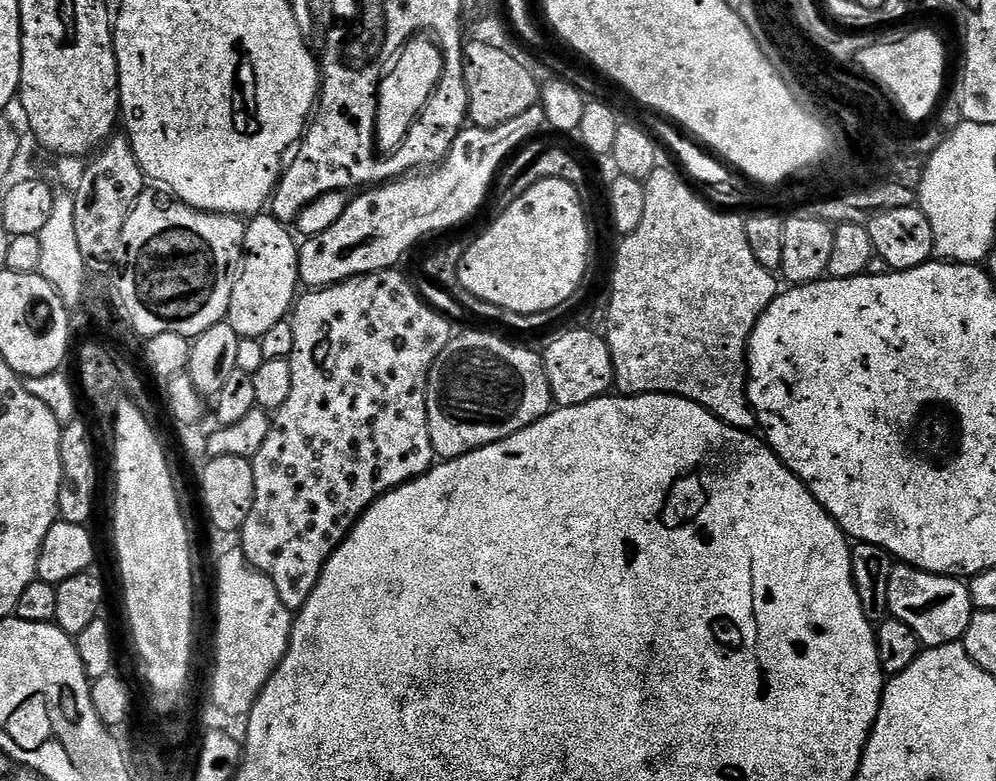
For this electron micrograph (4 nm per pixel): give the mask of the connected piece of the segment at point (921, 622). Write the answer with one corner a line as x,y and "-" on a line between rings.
896,566
892,570
891,586
895,592
894,612
897,619
910,626
921,645
937,648
943,644
963,641
974,611
968,584
963,579
955,576
935,576
933,572
921,572
919,568

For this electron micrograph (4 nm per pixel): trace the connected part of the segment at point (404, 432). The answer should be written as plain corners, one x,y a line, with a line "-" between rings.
387,270
366,273
364,276
350,277
340,284
326,288
308,290
297,299
294,311
291,313
292,329
294,330
294,350
290,357
292,366
292,389
290,398
275,413
271,421
270,431
266,439
259,441
258,447
251,457
252,469
258,473
256,477
256,497
252,503
250,514
246,518
244,527
238,533
239,547
242,549
245,560
264,576
269,576
278,590
278,598
290,610
303,608
310,594
316,589
320,575
330,557
340,548
340,544
352,532
364,515
364,511
375,500
379,500
388,492
425,476
434,466
437,459
436,451
430,438
428,425
428,375
432,373
434,362
442,350
452,341
454,329
452,324
440,312
435,312
418,293
412,289
412,284
400,273
400,270

